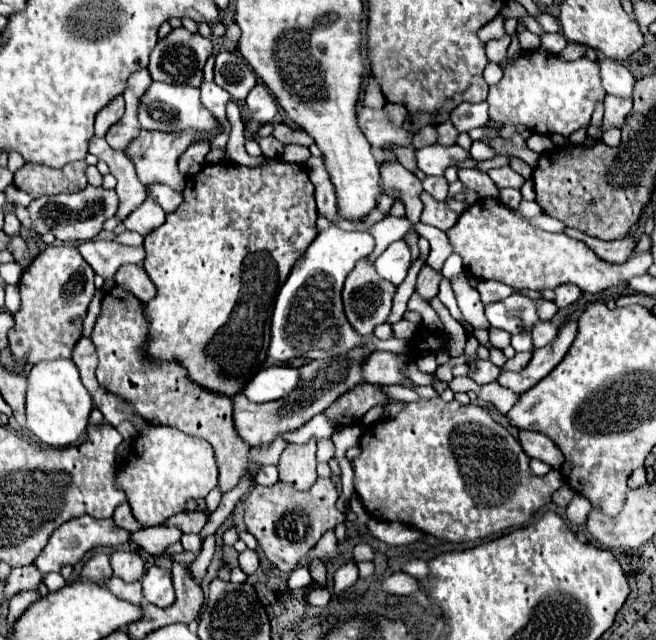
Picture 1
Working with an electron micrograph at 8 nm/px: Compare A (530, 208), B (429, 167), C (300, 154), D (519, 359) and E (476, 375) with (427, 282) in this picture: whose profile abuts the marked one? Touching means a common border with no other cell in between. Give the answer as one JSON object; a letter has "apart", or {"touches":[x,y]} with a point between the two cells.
{"A":"apart","B":"apart","C":"apart","D":"apart","E":"apart"}

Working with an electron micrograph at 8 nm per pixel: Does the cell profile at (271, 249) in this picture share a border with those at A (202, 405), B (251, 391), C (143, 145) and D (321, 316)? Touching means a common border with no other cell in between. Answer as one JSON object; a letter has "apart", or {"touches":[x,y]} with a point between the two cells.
{"A":{"touches":[174,361]},"B":{"touches":[251,378]},"C":{"touches":[185,185]},"D":{"touches":[279,291]}}

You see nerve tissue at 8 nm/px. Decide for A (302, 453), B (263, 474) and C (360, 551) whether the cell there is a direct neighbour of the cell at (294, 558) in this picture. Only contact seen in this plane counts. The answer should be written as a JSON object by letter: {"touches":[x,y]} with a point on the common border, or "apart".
{"A":{"touches":[295,487]},"B":{"touches":[265,485]},"C":"apart"}

